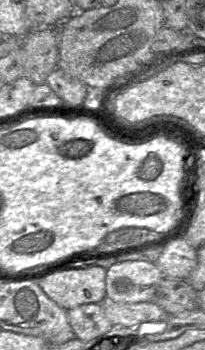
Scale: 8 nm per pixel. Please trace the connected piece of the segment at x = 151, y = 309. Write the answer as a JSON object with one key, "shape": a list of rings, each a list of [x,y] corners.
{"shape":[[[105,297],[101,303],[96,303],[96,304],[102,305],[107,318],[113,323],[113,325],[123,325],[125,327],[133,327],[145,322],[160,321],[165,319],[168,315],[161,307],[159,307],[154,302],[151,301],[139,302],[139,303],[120,303],[113,301],[108,297]]]}

